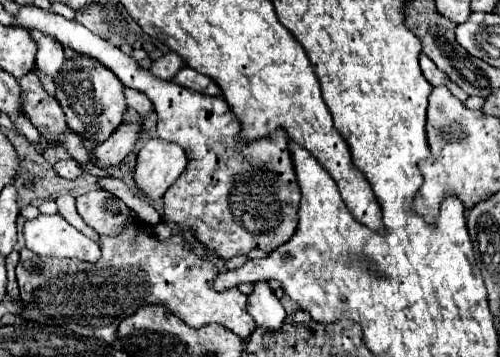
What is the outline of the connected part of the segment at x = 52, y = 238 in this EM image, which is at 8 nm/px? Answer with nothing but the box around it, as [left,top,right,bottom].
[25,213,101,261]

